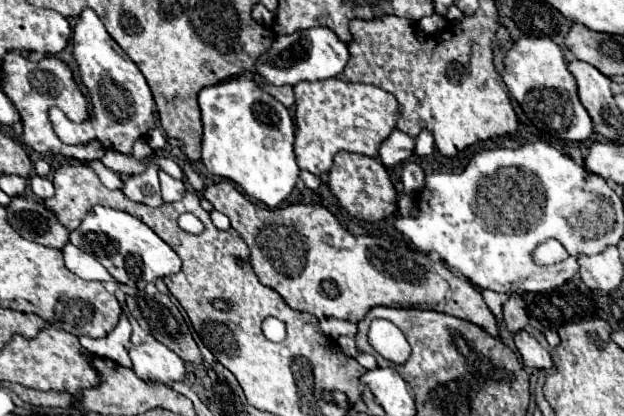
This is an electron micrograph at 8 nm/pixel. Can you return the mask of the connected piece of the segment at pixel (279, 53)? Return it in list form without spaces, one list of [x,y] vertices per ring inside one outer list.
[[[312,27],[306,31],[296,31],[292,35],[276,37],[276,41],[272,43],[272,49],[256,61],[256,73],[266,83],[272,83],[272,85],[296,85],[300,81],[320,81],[320,79],[338,77],[342,73],[342,69],[346,67],[348,59],[350,59],[350,51],[348,51],[346,41],[340,41],[338,35],[328,27]]]

